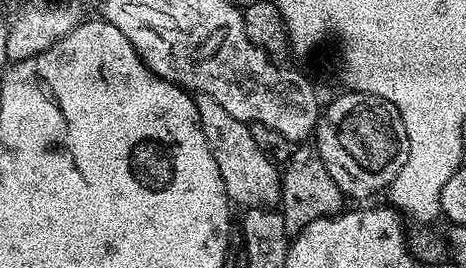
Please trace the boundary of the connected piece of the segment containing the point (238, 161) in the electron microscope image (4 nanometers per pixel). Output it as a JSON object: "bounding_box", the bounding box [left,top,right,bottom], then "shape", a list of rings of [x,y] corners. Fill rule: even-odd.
{"bounding_box":[194,94,281,209],"shape":[[[196,94],[194,101],[199,114],[199,124],[205,133],[205,141],[213,153],[213,161],[217,161],[217,169],[221,169],[221,177],[225,181],[227,198],[231,200],[232,204],[239,206],[240,203],[243,209],[253,207],[274,208],[281,199],[281,171],[280,168],[275,168],[274,161],[259,148],[259,143],[255,140],[254,133],[251,132],[254,130],[237,117],[225,113],[225,109],[221,109],[221,105],[217,105],[217,101],[213,101],[211,95]]]}

